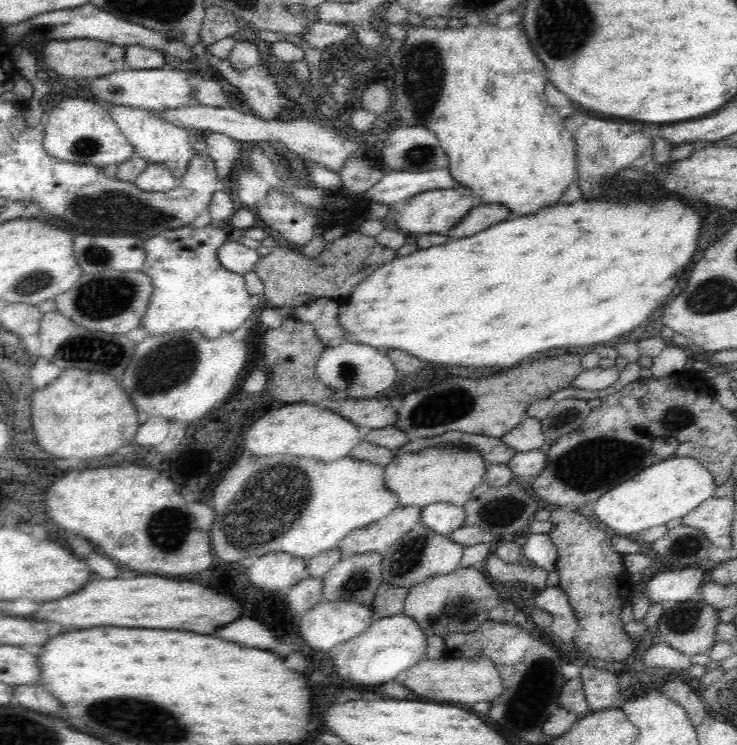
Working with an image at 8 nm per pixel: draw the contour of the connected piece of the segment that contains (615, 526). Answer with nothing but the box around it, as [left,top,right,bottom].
[593,456,716,536]

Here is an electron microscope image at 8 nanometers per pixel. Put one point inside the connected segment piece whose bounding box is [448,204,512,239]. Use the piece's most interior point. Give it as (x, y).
(479, 218)

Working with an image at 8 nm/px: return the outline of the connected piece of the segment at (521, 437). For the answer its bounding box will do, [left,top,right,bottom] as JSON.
[501,417,545,452]

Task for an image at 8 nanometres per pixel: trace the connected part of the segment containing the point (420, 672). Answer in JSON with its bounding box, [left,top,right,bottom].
[396,656,504,704]

